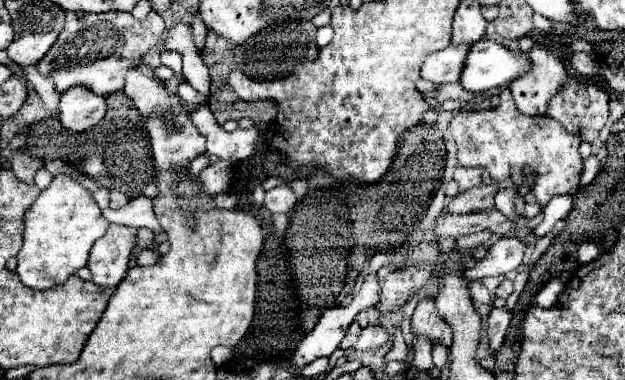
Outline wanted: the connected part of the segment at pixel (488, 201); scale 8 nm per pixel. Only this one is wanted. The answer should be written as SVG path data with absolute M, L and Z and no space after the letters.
M480 184L476 188L470 188L458 196L452 198L450 206L446 208L448 214L470 214L470 212L484 212L494 208L494 194L498 186L496 184Z

